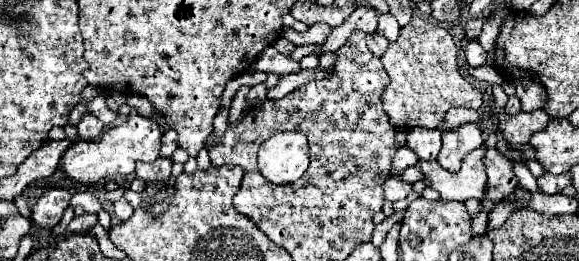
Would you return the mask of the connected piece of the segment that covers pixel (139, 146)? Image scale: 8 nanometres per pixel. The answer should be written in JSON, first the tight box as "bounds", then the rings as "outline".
{"bounds":[60,111,162,185],"outline":[[[136,111],[130,113],[128,121],[112,127],[104,133],[102,141],[76,141],[60,159],[60,167],[62,171],[76,183],[82,185],[96,185],[98,181],[102,181],[104,177],[110,175],[128,175],[134,173],[134,165],[138,161],[144,163],[152,163],[158,159],[158,143],[162,137],[162,129],[158,129],[158,125],[142,115],[138,115]]]}

